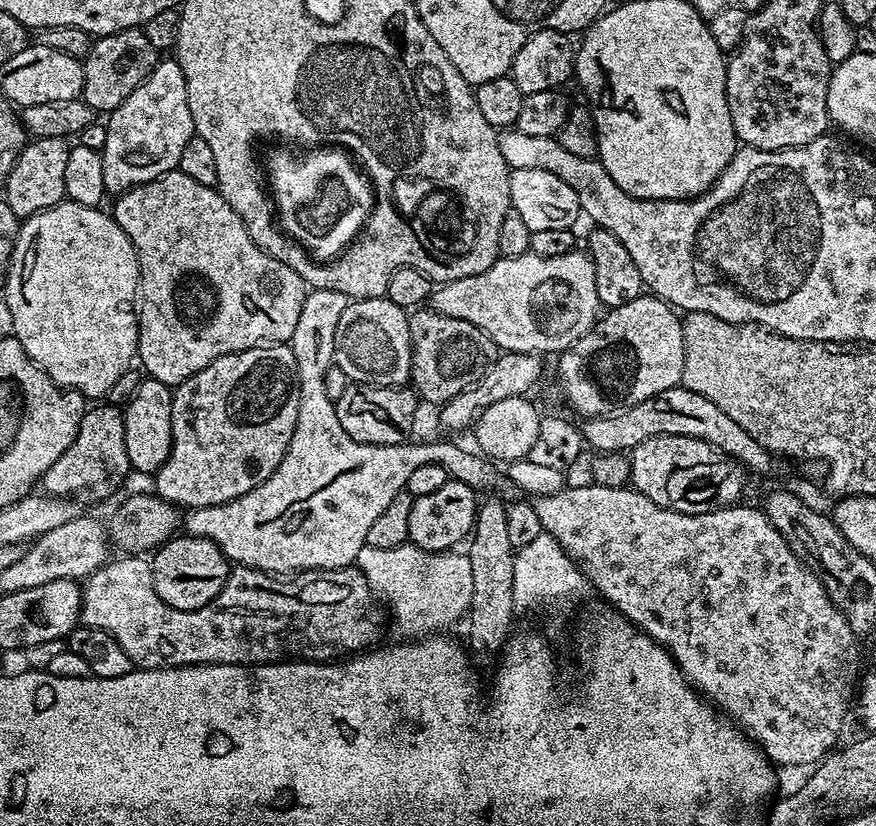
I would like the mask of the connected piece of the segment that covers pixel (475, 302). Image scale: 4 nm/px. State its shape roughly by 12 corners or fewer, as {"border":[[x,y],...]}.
{"border":[[497,258],[431,311],[505,352],[559,354],[598,319],[594,266]]}

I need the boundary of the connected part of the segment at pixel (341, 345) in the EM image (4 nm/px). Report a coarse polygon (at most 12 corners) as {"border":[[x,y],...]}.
{"border":[[351,301],[334,364],[354,384],[412,378],[409,313]]}

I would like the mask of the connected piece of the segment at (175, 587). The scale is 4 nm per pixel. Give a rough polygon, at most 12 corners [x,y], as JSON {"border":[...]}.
{"border":[[176,534],[155,549],[154,590],[187,612],[222,590],[229,560],[213,540]]}

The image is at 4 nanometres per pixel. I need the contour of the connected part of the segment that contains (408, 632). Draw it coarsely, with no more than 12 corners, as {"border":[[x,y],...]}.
{"border":[[409,542],[355,567],[404,638],[465,619],[461,557]]}

